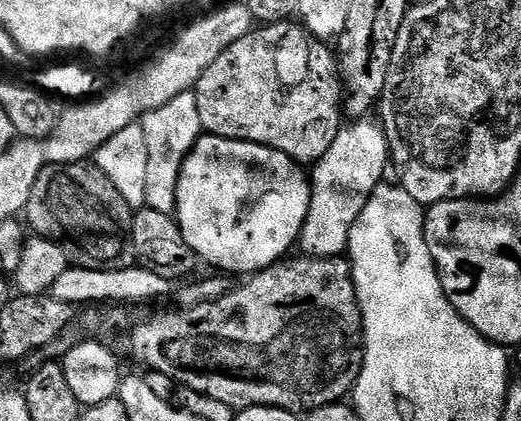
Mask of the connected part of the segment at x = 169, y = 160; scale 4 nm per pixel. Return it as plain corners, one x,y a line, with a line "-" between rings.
194,91
177,94
177,98
157,106
157,110
146,112
141,118
145,146
149,149
147,177
145,177
146,207
161,210
161,214
172,215
177,206
177,182
187,155
195,149
195,143
204,135
201,113
197,111

